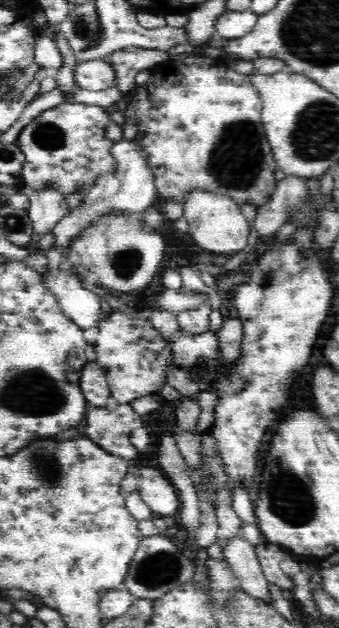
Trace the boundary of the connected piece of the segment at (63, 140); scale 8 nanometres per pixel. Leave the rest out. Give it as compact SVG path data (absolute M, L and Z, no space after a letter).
M64 102L57 107L46 109L41 115L35 117L31 123L23 127L23 131L21 131L17 140L20 150L25 156L19 181L33 191L50 187L65 198L73 195L75 191L89 193L91 187L95 185L97 177L115 171L115 156L111 154L114 141L107 138L105 129L109 123L111 123L111 118L107 116L107 110L97 105Z

